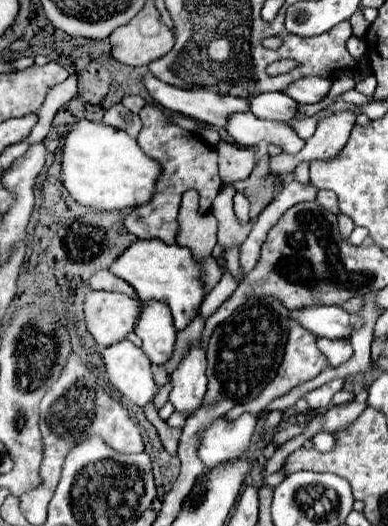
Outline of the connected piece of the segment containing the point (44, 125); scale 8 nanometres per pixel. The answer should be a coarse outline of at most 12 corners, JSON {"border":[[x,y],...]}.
{"border":[[76,77],[46,93],[28,143],[48,135],[56,111],[76,97]]}

